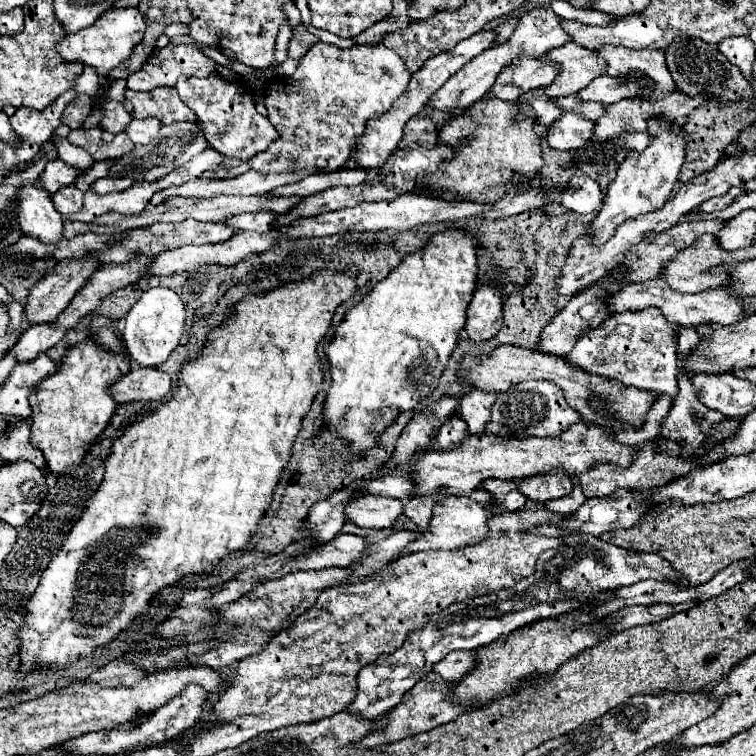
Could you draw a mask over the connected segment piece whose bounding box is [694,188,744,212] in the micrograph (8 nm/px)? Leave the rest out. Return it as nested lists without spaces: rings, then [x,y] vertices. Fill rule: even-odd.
[[[732,188],[728,194],[722,194],[722,196],[710,198],[708,202],[700,204],[694,212],[720,212],[720,210],[728,208],[728,206],[734,202],[734,198],[740,196],[740,194],[744,194],[744,190],[740,190],[740,188]]]

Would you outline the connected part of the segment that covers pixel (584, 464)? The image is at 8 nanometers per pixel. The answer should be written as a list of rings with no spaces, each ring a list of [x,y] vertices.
[[[582,420],[556,438],[502,440],[488,434],[470,434],[456,450],[428,450],[416,462],[416,494],[434,494],[438,486],[446,486],[450,494],[470,494],[486,478],[520,480],[534,474],[548,474],[554,470],[564,470],[566,474],[576,476],[580,472],[586,472],[592,464],[602,462],[628,466],[634,456],[632,452],[636,452],[636,448],[628,448],[616,442],[604,426],[596,426],[592,422],[588,424]]]

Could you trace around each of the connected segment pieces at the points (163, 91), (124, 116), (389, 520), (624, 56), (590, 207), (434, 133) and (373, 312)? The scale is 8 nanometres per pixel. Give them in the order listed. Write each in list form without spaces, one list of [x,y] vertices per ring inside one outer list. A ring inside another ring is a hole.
[[[158,86],[148,92],[134,92],[126,90],[124,96],[134,106],[134,118],[148,118],[154,116],[162,124],[172,122],[194,122],[192,110],[178,98],[176,88]]]
[[[104,104],[104,110],[106,110],[106,116],[102,118],[100,126],[106,130],[106,132],[112,132],[112,134],[118,134],[122,130],[126,130],[126,126],[130,124],[130,116],[126,112],[126,108],[122,104]]]
[[[366,494],[358,500],[352,500],[346,508],[346,514],[356,526],[380,530],[394,526],[394,522],[404,514],[404,504],[396,498]]]
[[[602,46],[596,52],[600,52],[608,64],[606,76],[626,78],[632,72],[640,72],[642,76],[652,80],[652,84],[632,100],[660,100],[676,90],[662,50],[628,50],[622,46]]]
[[[576,174],[562,190],[560,204],[572,212],[590,214],[602,206],[602,190],[594,178],[586,174]]]
[[[422,116],[410,118],[406,122],[406,126],[404,126],[402,144],[408,146],[412,142],[416,142],[416,144],[420,144],[424,148],[436,146],[438,144],[438,130],[436,130],[436,126],[428,118],[422,118]]]
[[[448,230],[434,234],[422,250],[406,256],[388,278],[378,282],[368,296],[350,308],[336,326],[334,338],[326,344],[332,384],[322,408],[324,430],[348,442],[352,456],[364,456],[378,444],[380,434],[398,418],[400,412],[414,410],[426,396],[434,392],[448,358],[458,342],[458,332],[466,322],[466,308],[476,290],[476,238]]]

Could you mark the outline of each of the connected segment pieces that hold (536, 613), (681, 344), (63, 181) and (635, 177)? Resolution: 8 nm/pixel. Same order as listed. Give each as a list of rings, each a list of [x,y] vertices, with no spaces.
[[[582,534],[564,538],[562,546],[540,554],[532,576],[520,578],[520,582],[516,582],[516,586],[512,586],[510,590],[480,594],[480,598],[472,598],[472,602],[454,602],[452,606],[448,606],[448,610],[440,610],[440,614],[434,614],[424,628],[408,634],[398,650],[394,650],[392,654],[384,654],[384,658],[378,658],[370,666],[364,666],[364,670],[360,670],[358,674],[356,698],[348,704],[346,710],[352,714],[360,714],[362,718],[384,716],[384,712],[394,708],[402,700],[402,696],[432,670],[432,664],[442,660],[448,652],[476,650],[478,646],[486,646],[496,638],[512,634],[516,628],[560,616],[570,610],[578,610],[600,592],[616,590],[620,586],[632,586],[640,580],[682,582],[682,574],[678,574],[672,564],[668,564],[658,554],[626,550],[596,536]]]
[[[676,326],[676,332],[678,332],[678,354],[680,358],[684,358],[688,350],[696,348],[696,342],[700,342],[700,336],[694,328],[688,328],[688,326]]]
[[[60,158],[58,160],[52,160],[46,164],[38,184],[48,192],[48,194],[54,194],[56,190],[60,190],[62,186],[68,186],[68,184],[74,184],[78,172],[74,168],[70,168],[68,164],[64,164]]]
[[[648,120],[648,134],[650,134],[650,144],[646,150],[636,152],[632,150],[626,160],[618,166],[616,178],[610,182],[604,206],[600,214],[592,222],[592,236],[596,244],[606,242],[608,238],[614,236],[616,226],[620,226],[628,218],[636,218],[640,214],[646,214],[650,210],[656,210],[664,206],[664,202],[672,194],[672,186],[678,180],[678,172],[684,164],[684,146],[688,144],[686,134],[682,132],[682,126],[672,120]]]

